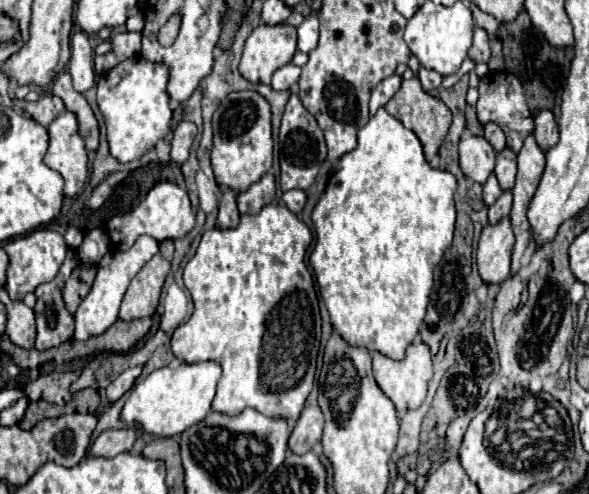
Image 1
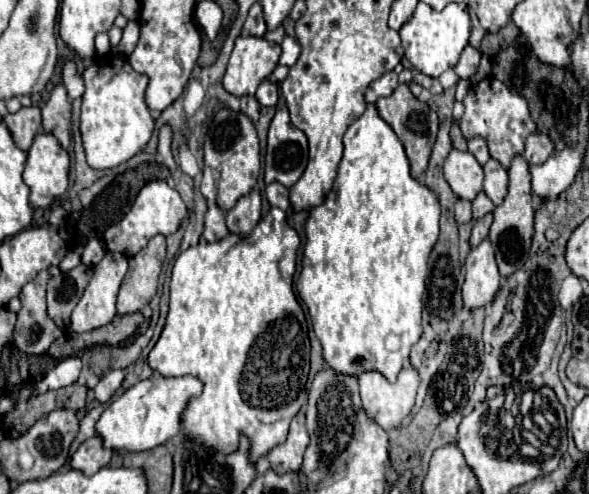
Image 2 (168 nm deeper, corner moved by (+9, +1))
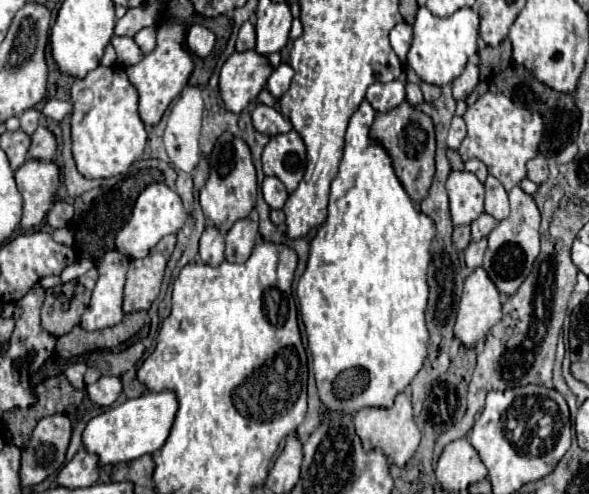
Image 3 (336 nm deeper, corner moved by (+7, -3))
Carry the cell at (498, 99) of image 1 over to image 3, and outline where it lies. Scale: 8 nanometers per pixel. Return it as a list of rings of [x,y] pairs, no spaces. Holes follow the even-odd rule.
[[[485,92],[477,98],[475,104],[467,108],[463,120],[467,124],[467,136],[459,146],[461,158],[483,160],[489,168],[489,174],[493,174],[505,186],[505,190],[517,186],[527,176],[527,160],[537,156],[537,148],[543,136],[541,116],[537,116],[537,112],[529,112],[527,108],[513,104],[505,94]]]

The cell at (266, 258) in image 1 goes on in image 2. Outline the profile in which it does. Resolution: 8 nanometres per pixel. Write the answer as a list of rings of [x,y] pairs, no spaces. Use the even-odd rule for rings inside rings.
[[[271,208],[267,216],[259,220],[255,230],[251,232],[249,238],[239,238],[237,234],[229,234],[227,238],[213,242],[213,244],[197,244],[181,252],[173,264],[173,278],[171,278],[171,298],[169,298],[169,314],[165,328],[161,332],[161,338],[149,352],[147,360],[151,370],[159,372],[161,376],[197,376],[203,382],[203,392],[201,396],[195,396],[187,402],[183,414],[181,414],[181,434],[187,440],[193,440],[199,446],[215,448],[219,452],[235,452],[239,448],[239,436],[245,434],[251,440],[249,448],[249,458],[253,452],[267,452],[267,446],[263,446],[263,428],[273,428],[275,430],[289,430],[289,422],[293,416],[301,410],[305,402],[305,384],[307,384],[307,374],[309,374],[309,336],[307,336],[307,320],[303,314],[301,304],[295,298],[293,292],[293,274],[295,274],[295,258],[297,258],[297,248],[299,248],[299,236],[297,232],[285,222],[285,212],[279,208]]]

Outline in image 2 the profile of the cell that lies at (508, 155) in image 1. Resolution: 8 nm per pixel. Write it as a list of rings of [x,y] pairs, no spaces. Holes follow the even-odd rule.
[[[489,160],[483,166],[483,170],[485,170],[483,192],[487,192],[491,202],[499,206],[507,196],[507,170],[497,160]]]

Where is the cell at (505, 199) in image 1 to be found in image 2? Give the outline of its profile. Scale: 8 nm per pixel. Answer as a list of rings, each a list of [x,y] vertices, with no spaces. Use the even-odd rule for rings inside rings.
[[[487,214],[487,216],[483,216],[481,220],[475,222],[475,226],[473,226],[473,234],[471,234],[471,248],[475,248],[477,244],[481,244],[481,242],[487,238],[491,220],[493,220],[493,214]]]

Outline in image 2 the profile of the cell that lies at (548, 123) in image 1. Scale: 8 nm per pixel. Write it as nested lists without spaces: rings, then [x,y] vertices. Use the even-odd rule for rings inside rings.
[[[533,134],[533,136],[527,138],[523,158],[525,158],[531,166],[543,164],[543,160],[547,160],[551,154],[553,154],[553,142],[551,142],[545,134]]]

